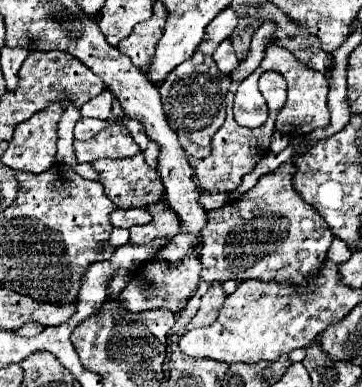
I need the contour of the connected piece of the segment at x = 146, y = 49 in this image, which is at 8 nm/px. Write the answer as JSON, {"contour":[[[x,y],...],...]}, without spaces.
{"contour":[[[158,23],[158,37],[148,37],[148,39],[122,39],[118,49],[128,55],[132,59],[132,63],[140,69],[140,71],[148,71],[152,57],[154,57],[154,49],[158,45],[162,37],[162,25]]]}

